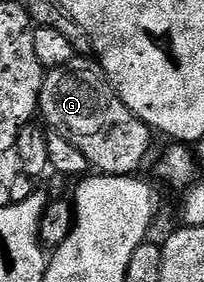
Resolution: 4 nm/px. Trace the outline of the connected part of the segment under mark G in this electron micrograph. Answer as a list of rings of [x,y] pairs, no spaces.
[[[91,57],[70,59],[64,67],[52,67],[44,74],[43,88],[39,94],[38,114],[41,119],[43,115],[42,122],[54,134],[67,139],[85,155],[96,172],[104,175],[134,176],[138,172],[135,170],[146,161],[147,154],[151,151],[151,138],[153,138],[151,128],[126,107],[111,86],[111,80],[103,74],[103,68]]]

